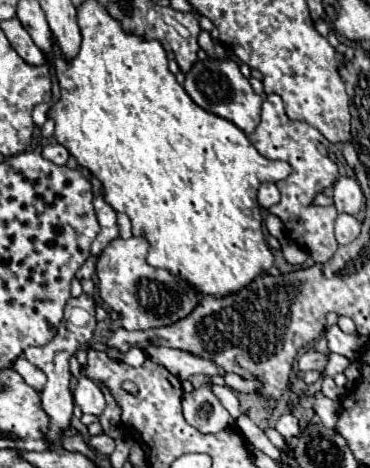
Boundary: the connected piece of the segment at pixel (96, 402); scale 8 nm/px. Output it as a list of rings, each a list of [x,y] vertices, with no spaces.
[[[87,377],[79,379],[75,391],[73,391],[75,403],[81,407],[83,413],[93,413],[93,415],[101,415],[105,409],[105,397],[101,393],[101,389]]]

